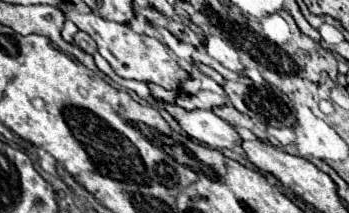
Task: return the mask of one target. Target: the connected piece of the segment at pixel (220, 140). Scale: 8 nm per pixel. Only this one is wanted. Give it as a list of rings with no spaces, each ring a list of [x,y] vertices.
[[[157,100],[157,104],[163,106],[173,118],[177,118],[179,124],[183,126],[183,130],[191,138],[195,138],[195,140],[199,140],[199,142],[203,142],[211,148],[235,150],[243,142],[239,132],[231,124],[221,120],[217,114],[213,114],[211,110],[191,110],[191,112],[187,112],[183,108],[179,108],[177,104],[165,104],[161,100]]]

